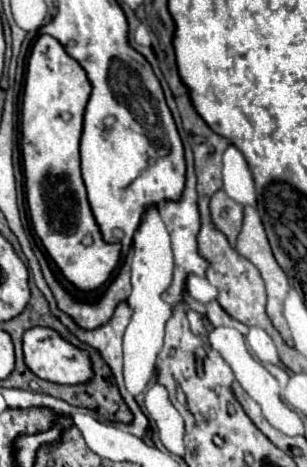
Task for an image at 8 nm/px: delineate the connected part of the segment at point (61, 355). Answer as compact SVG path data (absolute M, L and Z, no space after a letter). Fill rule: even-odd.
M31 328L23 336L23 354L25 364L31 372L35 372L39 378L55 382L55 384L83 384L93 378L93 362L87 350L81 350L59 336L53 328Z

